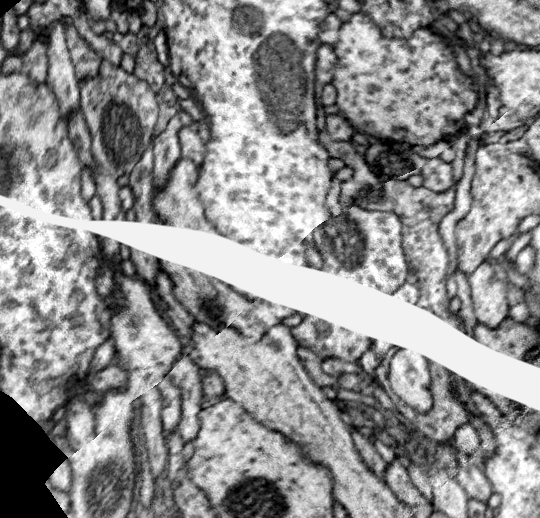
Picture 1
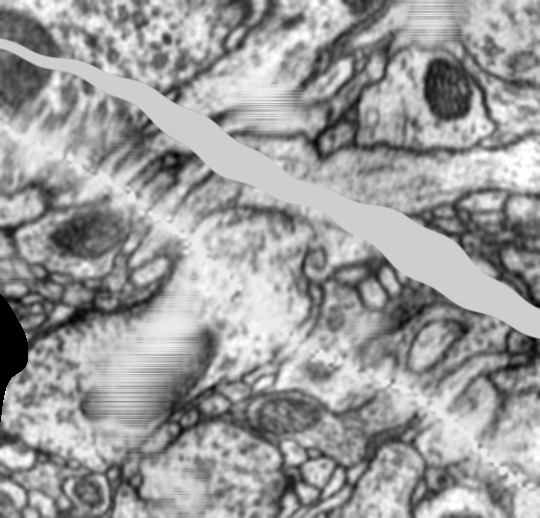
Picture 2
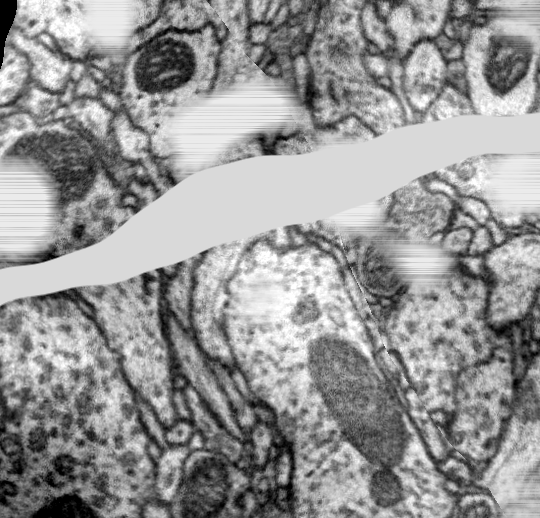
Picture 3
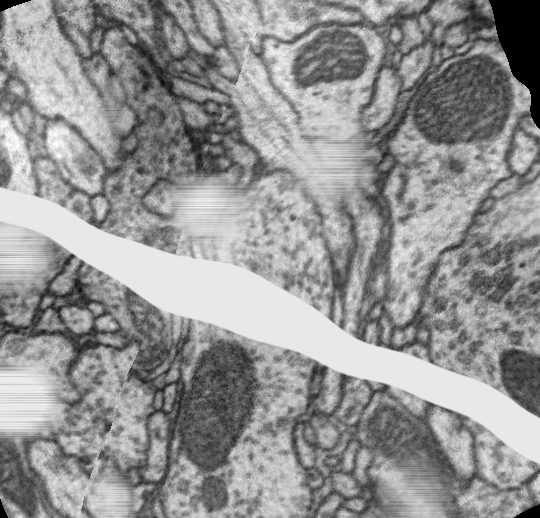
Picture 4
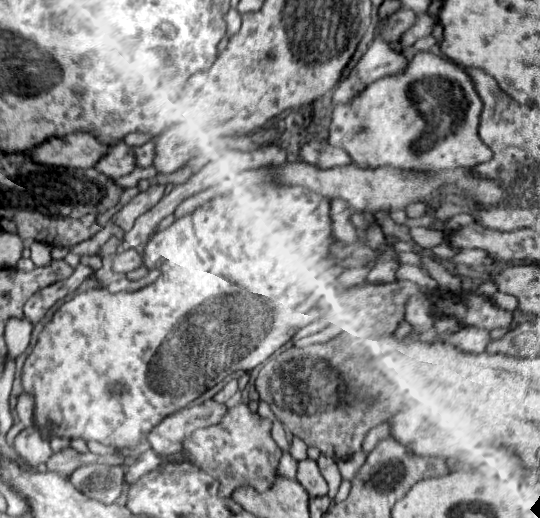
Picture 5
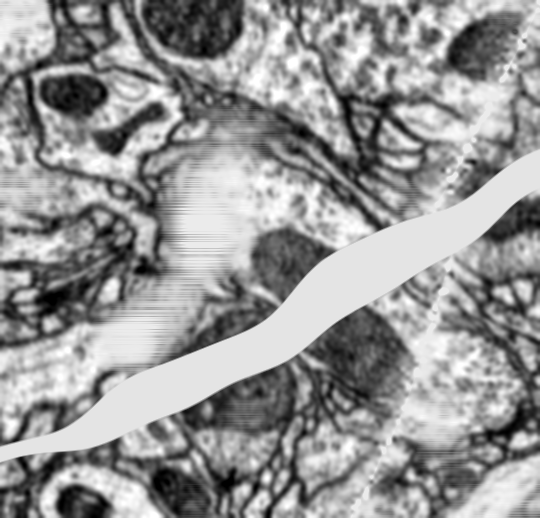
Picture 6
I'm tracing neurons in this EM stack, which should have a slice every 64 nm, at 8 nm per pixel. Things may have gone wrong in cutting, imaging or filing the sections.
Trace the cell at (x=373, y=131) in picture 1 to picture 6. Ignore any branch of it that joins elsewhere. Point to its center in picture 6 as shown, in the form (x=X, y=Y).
(x=323, y=458)

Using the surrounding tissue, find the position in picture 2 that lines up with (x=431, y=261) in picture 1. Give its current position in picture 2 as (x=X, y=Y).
(x=393, y=411)

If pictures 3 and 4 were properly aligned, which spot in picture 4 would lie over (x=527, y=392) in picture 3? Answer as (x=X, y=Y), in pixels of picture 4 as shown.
(x=56, y=455)

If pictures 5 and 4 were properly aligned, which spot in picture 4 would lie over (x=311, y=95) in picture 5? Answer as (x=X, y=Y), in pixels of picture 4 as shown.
(x=388, y=140)

